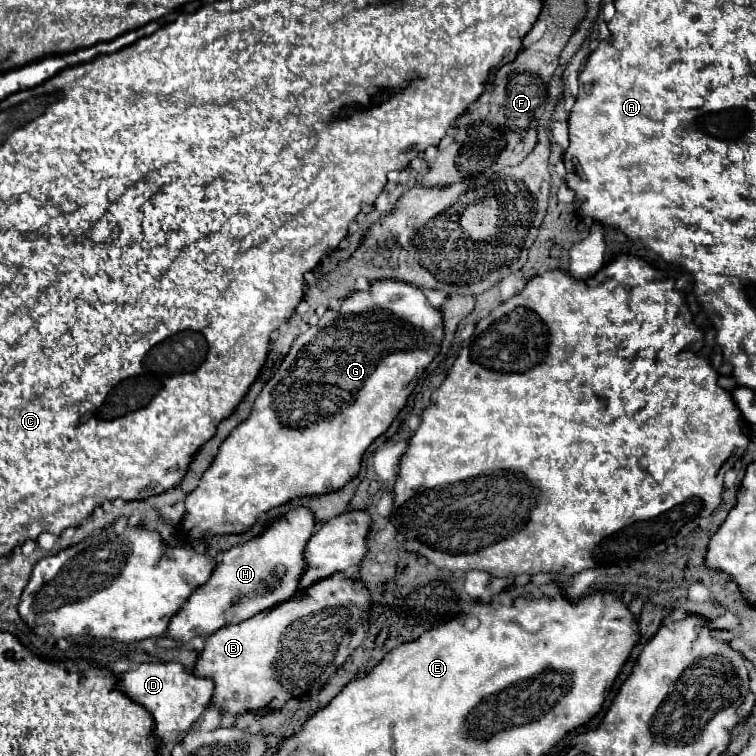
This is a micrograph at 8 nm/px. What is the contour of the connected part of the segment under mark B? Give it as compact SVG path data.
M334 574L302 590L284 604L264 610L240 624L224 626L208 636L204 642L204 650L198 654L198 660L194 664L194 676L204 676L214 682L210 706L218 708L222 714L238 716L240 712L258 712L262 708L268 708L278 698L278 694L280 708L284 708L288 700L300 700L308 696L312 692L312 686L314 690L320 690L326 680L344 664L352 650L362 644L362 638L366 634L366 604L368 592L360 580Z

